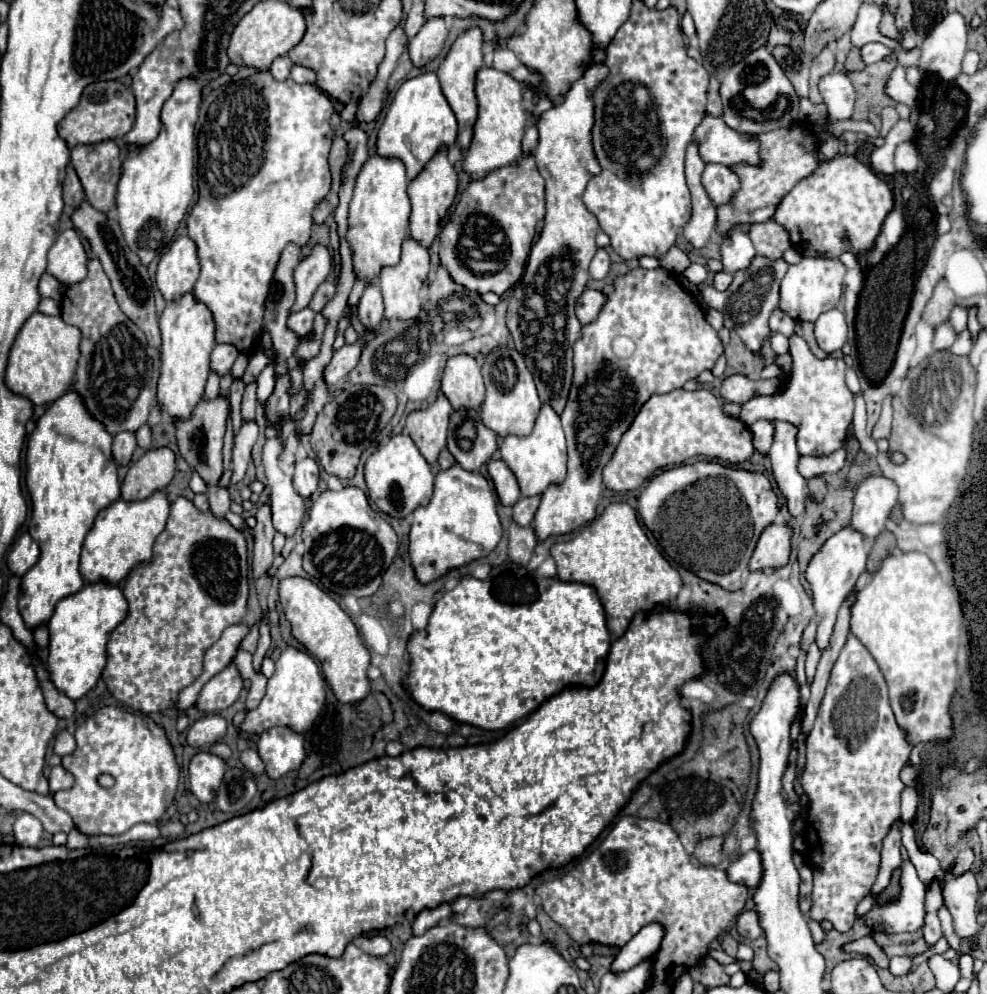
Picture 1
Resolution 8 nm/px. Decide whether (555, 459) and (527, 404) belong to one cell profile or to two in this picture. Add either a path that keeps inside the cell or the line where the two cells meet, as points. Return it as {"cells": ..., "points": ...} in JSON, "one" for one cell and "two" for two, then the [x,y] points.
{"cells":"two","points":[[500,439],[506,438],[508,435],[519,435],[520,437],[525,437],[532,433],[536,419],[540,414],[540,409],[543,404]]}

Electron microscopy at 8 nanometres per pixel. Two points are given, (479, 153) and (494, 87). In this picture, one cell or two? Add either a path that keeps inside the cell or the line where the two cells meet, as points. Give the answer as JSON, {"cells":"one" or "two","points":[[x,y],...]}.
{"cells":"one","points":[[495,137]]}

